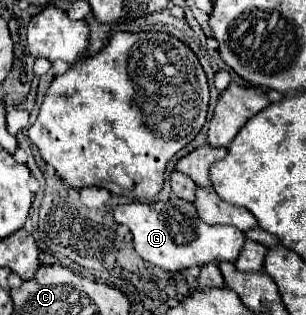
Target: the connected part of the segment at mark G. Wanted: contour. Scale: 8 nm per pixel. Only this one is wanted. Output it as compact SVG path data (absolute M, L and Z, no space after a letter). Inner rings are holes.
M171 197L169 201L157 203L125 203L117 205L113 211L117 223L125 223L133 233L135 251L145 261L167 269L167 271L183 271L189 267L203 267L215 261L235 263L245 235L231 225L207 225L199 215L193 203Z

